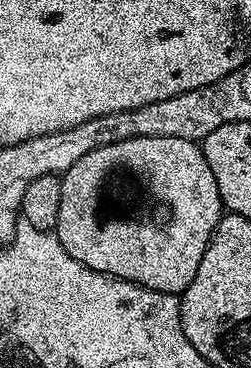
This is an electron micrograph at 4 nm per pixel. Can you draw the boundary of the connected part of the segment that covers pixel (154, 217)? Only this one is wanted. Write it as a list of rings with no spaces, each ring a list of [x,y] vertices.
[[[134,138],[121,140],[117,144],[105,144],[105,148],[93,148],[93,152],[81,156],[73,168],[69,168],[61,176],[61,209],[57,211],[57,224],[54,234],[60,244],[73,256],[73,260],[81,260],[89,268],[138,286],[144,286],[157,292],[165,292],[176,296],[182,295],[189,288],[193,276],[197,276],[197,264],[201,264],[201,256],[205,256],[207,245],[211,243],[211,236],[215,233],[220,218],[225,213],[221,196],[217,192],[217,180],[213,180],[213,172],[205,160],[202,149],[187,138]]]

